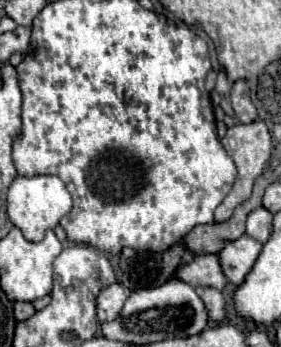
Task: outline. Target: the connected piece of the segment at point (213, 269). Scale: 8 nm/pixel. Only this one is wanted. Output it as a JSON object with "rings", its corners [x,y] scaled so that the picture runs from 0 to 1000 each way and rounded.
{"rings":[[[712,732],[690,738],[655,767],[633,767],[619,784],[619,801],[676,818],[676,824],[754,824],[769,836],[797,836],[804,795],[790,790],[790,772],[776,761],[769,732]]]}

